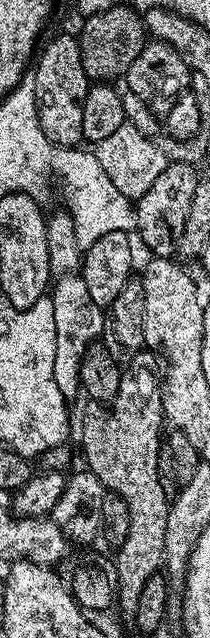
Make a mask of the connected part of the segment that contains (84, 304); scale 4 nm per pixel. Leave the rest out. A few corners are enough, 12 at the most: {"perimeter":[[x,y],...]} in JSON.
{"perimeter":[[81,274],[57,276],[53,377],[79,396],[82,359],[101,340],[104,308]]}

